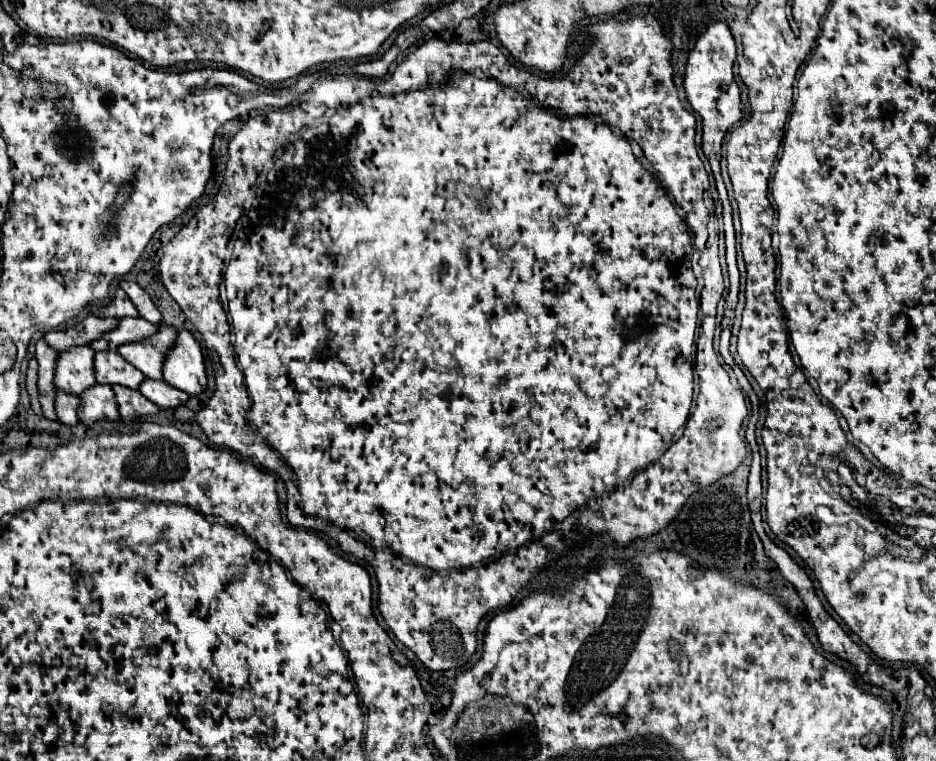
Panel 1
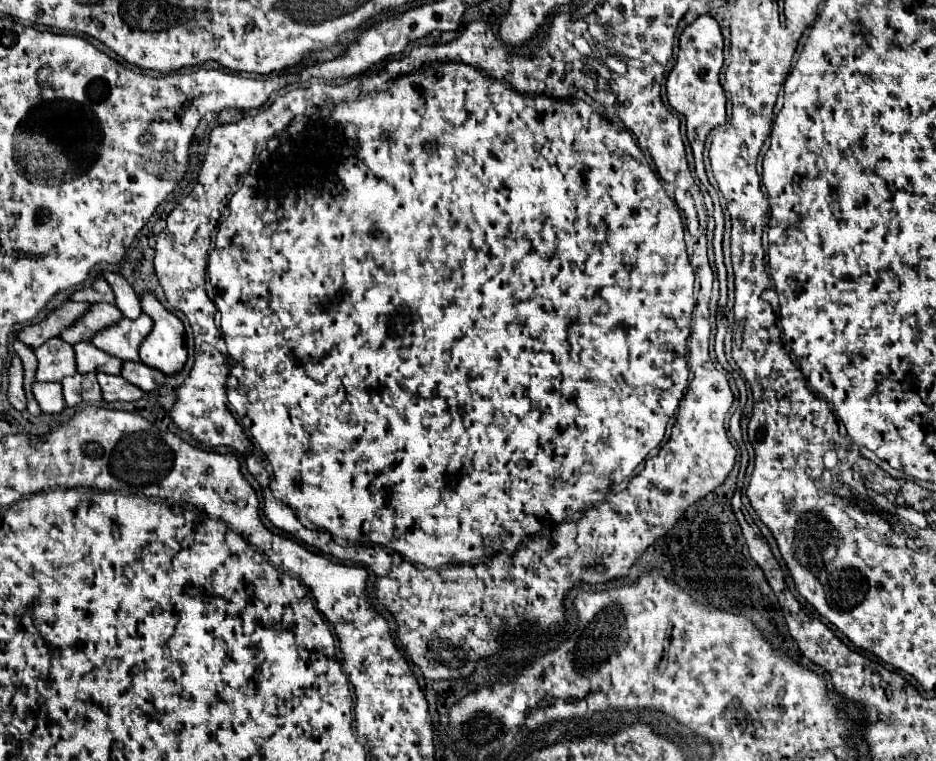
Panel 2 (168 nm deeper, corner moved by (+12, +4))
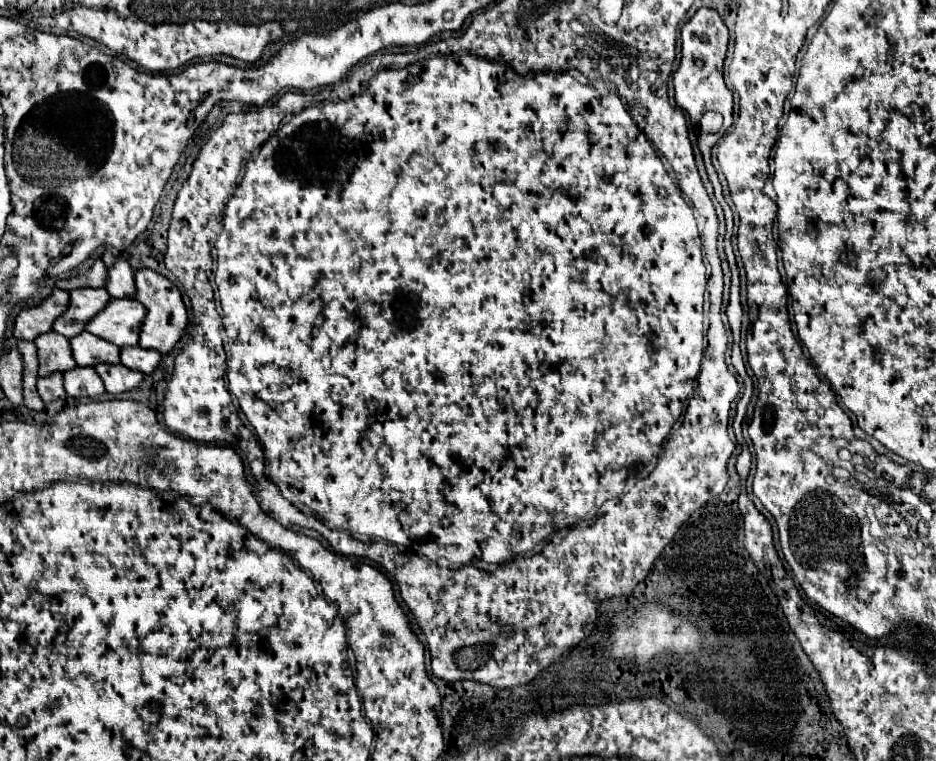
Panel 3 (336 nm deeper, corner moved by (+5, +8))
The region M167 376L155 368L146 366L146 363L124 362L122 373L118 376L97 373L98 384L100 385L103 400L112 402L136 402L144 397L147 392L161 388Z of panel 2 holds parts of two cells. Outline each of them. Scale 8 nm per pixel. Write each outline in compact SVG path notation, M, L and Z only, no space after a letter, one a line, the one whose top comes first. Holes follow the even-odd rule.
M141 361L124 362L121 376L145 393L161 388L167 378L163 372L150 368L146 366L146 363Z
M97 373L103 400L112 402L136 402L144 397L145 392L130 384L121 375Z

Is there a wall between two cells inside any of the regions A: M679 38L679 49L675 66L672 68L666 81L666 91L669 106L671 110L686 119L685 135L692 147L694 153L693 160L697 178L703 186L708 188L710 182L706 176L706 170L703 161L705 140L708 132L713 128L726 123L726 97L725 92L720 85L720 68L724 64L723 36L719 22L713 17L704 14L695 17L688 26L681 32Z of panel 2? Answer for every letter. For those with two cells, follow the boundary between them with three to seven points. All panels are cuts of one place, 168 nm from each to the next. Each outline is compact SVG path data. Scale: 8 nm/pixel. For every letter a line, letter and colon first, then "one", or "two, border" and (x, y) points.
A: one

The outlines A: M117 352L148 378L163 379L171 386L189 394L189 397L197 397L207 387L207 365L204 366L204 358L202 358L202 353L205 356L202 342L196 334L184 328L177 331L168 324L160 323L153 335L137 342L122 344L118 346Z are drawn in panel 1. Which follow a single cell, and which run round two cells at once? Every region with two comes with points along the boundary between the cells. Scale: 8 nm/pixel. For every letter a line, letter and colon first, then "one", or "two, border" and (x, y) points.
A: two, border (178, 331), (172, 345), (163, 358), (161, 366), (163, 378)

